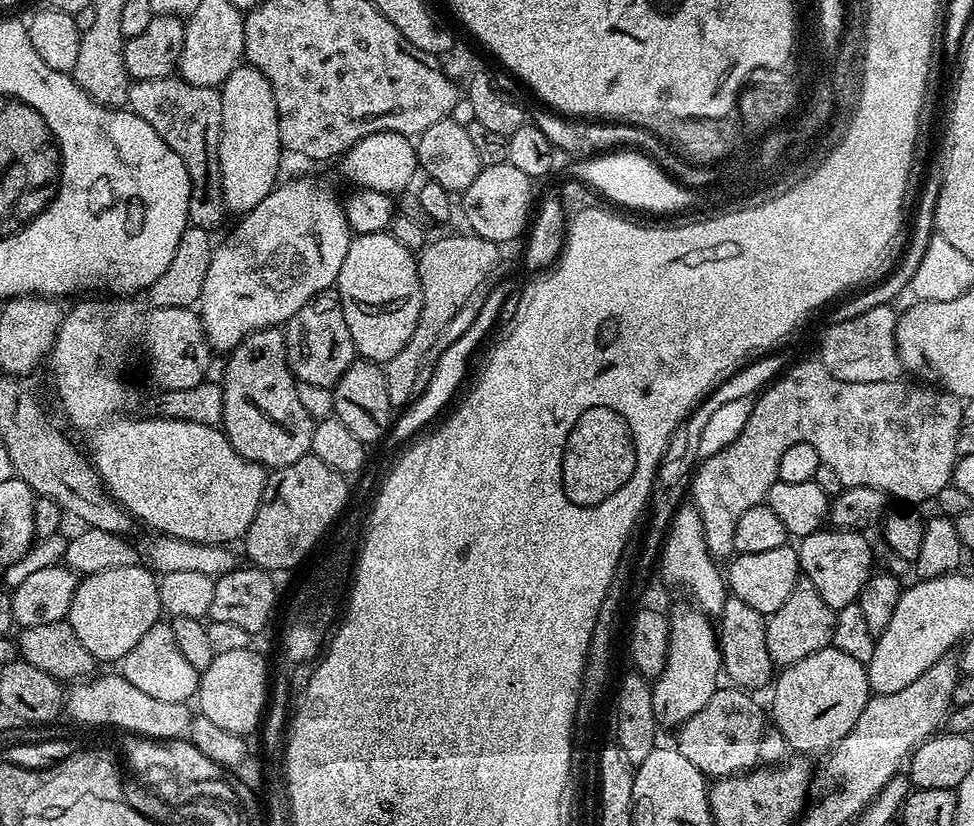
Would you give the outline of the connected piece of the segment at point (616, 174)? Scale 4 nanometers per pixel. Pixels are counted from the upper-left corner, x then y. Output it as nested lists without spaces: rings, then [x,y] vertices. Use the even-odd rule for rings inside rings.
[[[614,150],[599,153],[593,157],[583,157],[574,163],[573,177],[589,186],[610,201],[652,214],[672,214],[682,212],[694,205],[697,191],[670,179],[656,163],[631,150]]]

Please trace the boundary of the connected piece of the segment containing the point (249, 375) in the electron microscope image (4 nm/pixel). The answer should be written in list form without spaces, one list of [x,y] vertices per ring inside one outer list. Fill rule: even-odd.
[[[279,327],[259,328],[251,332],[237,348],[227,353],[228,365],[224,368],[222,379],[222,431],[230,446],[242,458],[260,464],[266,470],[279,470],[298,462],[298,458],[309,455],[312,450],[312,415],[302,406],[298,381],[288,364],[286,338]]]

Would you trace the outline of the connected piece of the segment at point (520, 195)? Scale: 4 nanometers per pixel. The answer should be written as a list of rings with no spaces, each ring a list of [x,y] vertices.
[[[502,163],[498,166],[490,166],[489,168],[481,167],[478,178],[474,178],[474,182],[470,182],[470,186],[462,193],[459,211],[464,212],[464,220],[469,224],[471,235],[481,236],[487,240],[493,240],[495,244],[507,245],[507,240],[516,240],[525,235],[526,229],[530,224],[530,213],[534,208],[534,200],[532,204],[532,184],[533,177],[522,174],[522,170],[518,170],[518,166],[510,163]]]

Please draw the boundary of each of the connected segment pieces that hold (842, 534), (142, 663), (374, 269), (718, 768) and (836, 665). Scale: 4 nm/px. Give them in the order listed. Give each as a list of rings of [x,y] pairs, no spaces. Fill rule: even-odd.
[[[821,530],[803,537],[798,551],[803,579],[810,581],[814,590],[822,594],[822,602],[826,602],[826,606],[839,610],[859,601],[860,592],[874,572],[872,545],[863,531]]]
[[[157,622],[142,634],[138,646],[130,650],[122,661],[122,675],[128,679],[130,686],[138,686],[142,694],[150,694],[150,698],[159,698],[161,702],[191,701],[197,695],[200,686],[200,673],[186,662],[182,650],[178,650],[178,642],[174,642],[174,630],[171,623]],[[165,623],[165,624],[164,624]]]
[[[388,230],[352,236],[334,292],[340,297],[357,357],[387,362],[410,342],[422,310],[422,286],[416,262],[414,252],[396,241]]]
[[[735,686],[717,687],[716,692],[686,722],[675,729],[674,746],[685,758],[698,766],[706,778],[734,776],[757,767],[760,759],[760,743],[766,725],[766,712],[751,700],[747,691]]]
[[[829,646],[810,654],[810,658],[802,658],[802,662],[787,665],[781,672],[784,673],[775,677],[771,689],[771,723],[781,731],[793,753],[827,753],[850,734],[869,700],[867,667],[850,658],[850,654]]]

